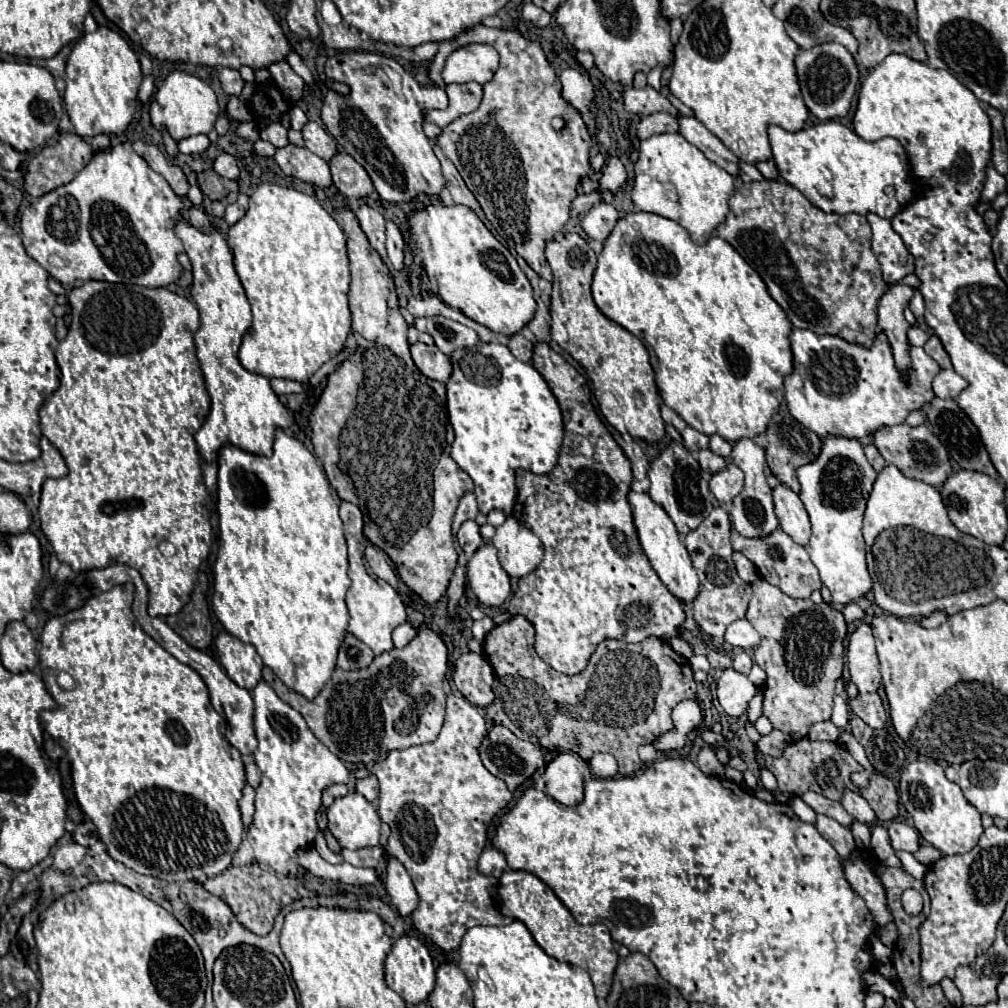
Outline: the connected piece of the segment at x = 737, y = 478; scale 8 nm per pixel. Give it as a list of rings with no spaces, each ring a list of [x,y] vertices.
[[[729,463],[725,471],[719,471],[717,475],[711,477],[709,489],[711,489],[711,493],[715,495],[715,499],[719,503],[729,505],[733,501],[733,497],[741,493],[743,477],[745,477],[743,471],[739,467],[735,467],[733,463]]]

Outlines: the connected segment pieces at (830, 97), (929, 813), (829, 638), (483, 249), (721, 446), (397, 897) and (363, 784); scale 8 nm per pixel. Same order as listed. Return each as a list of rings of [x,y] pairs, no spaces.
[[[829,41],[809,49],[799,49],[795,57],[795,67],[797,67],[797,77],[799,77],[805,105],[817,119],[829,121],[829,119],[845,117],[849,113],[851,101],[857,91],[859,71],[851,53],[841,43]]]
[[[913,761],[901,773],[899,797],[909,815],[915,821],[921,837],[937,847],[943,855],[959,855],[971,851],[977,845],[977,839],[983,833],[981,813],[963,797],[963,791],[957,783],[951,783],[943,767],[935,761]]]
[[[761,577],[751,587],[753,599],[747,621],[761,635],[753,659],[767,673],[763,685],[763,715],[771,721],[773,729],[805,737],[811,725],[831,717],[835,681],[843,671],[847,621],[829,603],[815,605],[811,599],[793,599]]]
[[[437,203],[411,215],[407,225],[411,231],[409,245],[423,263],[429,291],[439,293],[447,305],[491,331],[509,337],[519,333],[533,319],[537,303],[525,273],[519,269],[509,249],[489,233],[473,211],[461,205],[445,207]]]
[[[711,435],[711,443],[709,443],[709,449],[713,451],[713,453],[717,453],[717,455],[721,455],[721,457],[729,457],[729,453],[731,453],[731,445],[723,439],[723,437],[719,437],[719,435]]]
[[[389,859],[387,863],[387,893],[391,897],[391,905],[395,905],[399,915],[411,915],[419,905],[419,895],[413,887],[413,881],[405,867],[397,859]]]
[[[367,775],[363,779],[357,779],[357,791],[369,799],[371,803],[379,797],[379,783],[377,783],[377,777],[375,775]]]

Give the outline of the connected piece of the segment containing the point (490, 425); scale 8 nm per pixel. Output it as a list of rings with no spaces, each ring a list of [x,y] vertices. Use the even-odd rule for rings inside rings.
[[[477,343],[473,347],[455,349],[449,359],[453,365],[453,373],[445,383],[445,389],[447,413],[455,431],[451,457],[473,479],[473,491],[477,495],[479,511],[487,515],[489,511],[499,509],[509,515],[515,503],[515,469],[527,469],[543,475],[549,473],[557,463],[563,439],[563,423],[557,399],[549,391],[541,373],[531,363],[515,359],[509,347],[503,343]]]

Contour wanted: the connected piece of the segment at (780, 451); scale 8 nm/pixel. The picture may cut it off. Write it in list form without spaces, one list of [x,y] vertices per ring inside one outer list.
[[[785,415],[779,423],[771,421],[769,427],[767,427],[767,439],[769,439],[769,445],[765,449],[767,453],[767,465],[771,469],[771,473],[787,487],[791,487],[795,493],[799,493],[799,481],[797,481],[797,475],[795,471],[801,467],[801,465],[807,465],[807,463],[813,463],[819,453],[821,453],[821,439],[809,431],[807,427],[803,427],[797,419],[793,419],[791,415]]]

